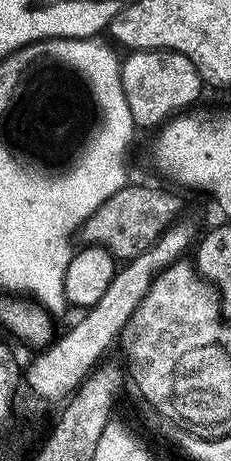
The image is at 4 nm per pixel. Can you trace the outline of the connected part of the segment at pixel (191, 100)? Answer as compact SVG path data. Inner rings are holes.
M130 52L122 60L122 81L124 82L124 98L128 98L128 106L134 115L135 125L139 129L154 128L161 129L162 125L167 123L171 118L185 113L198 99L202 96L204 85L196 66L184 54L179 52Z

